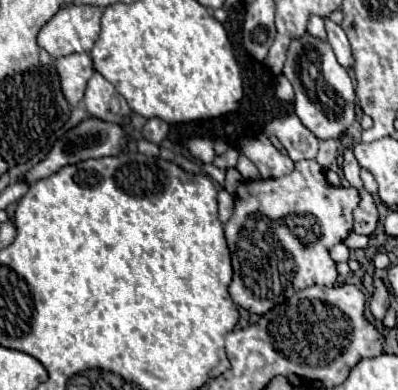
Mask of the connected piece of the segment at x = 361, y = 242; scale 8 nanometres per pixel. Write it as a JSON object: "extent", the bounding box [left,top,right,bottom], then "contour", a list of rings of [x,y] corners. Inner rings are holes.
{"extent":[343,233,369,249],"contour":[[[349,233],[349,237],[343,241],[349,249],[365,249],[369,245],[369,237],[365,235],[357,235],[357,233]]]}

